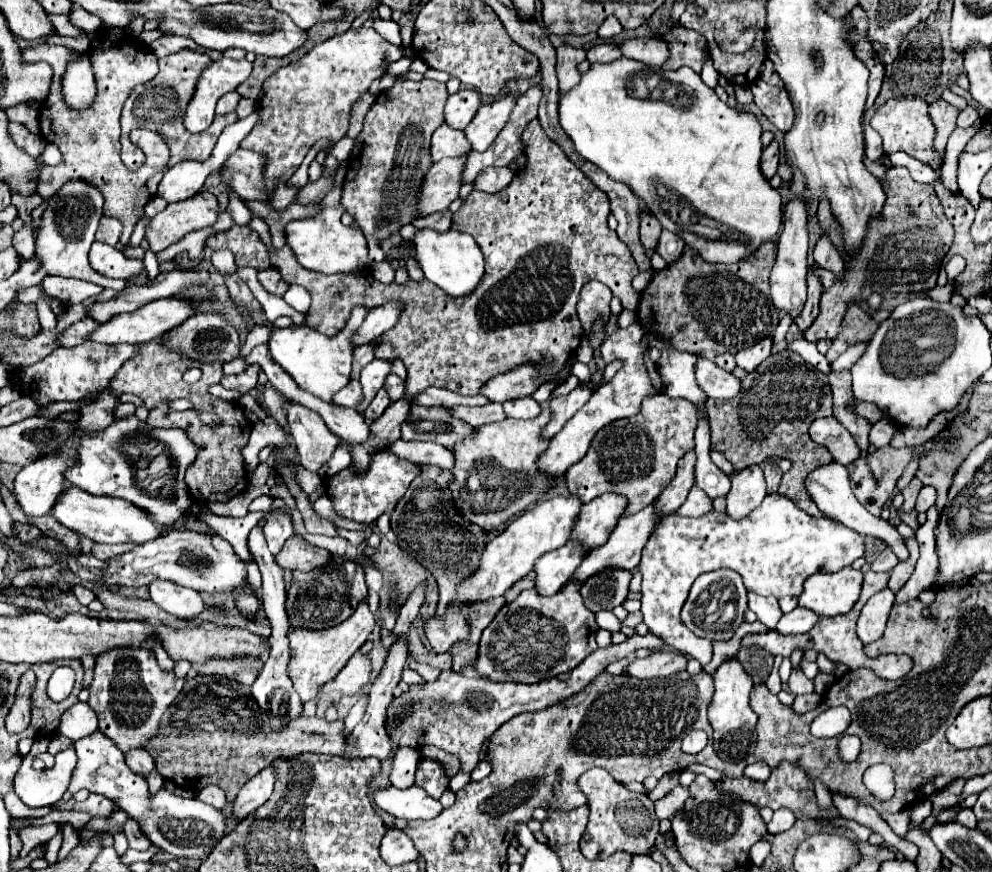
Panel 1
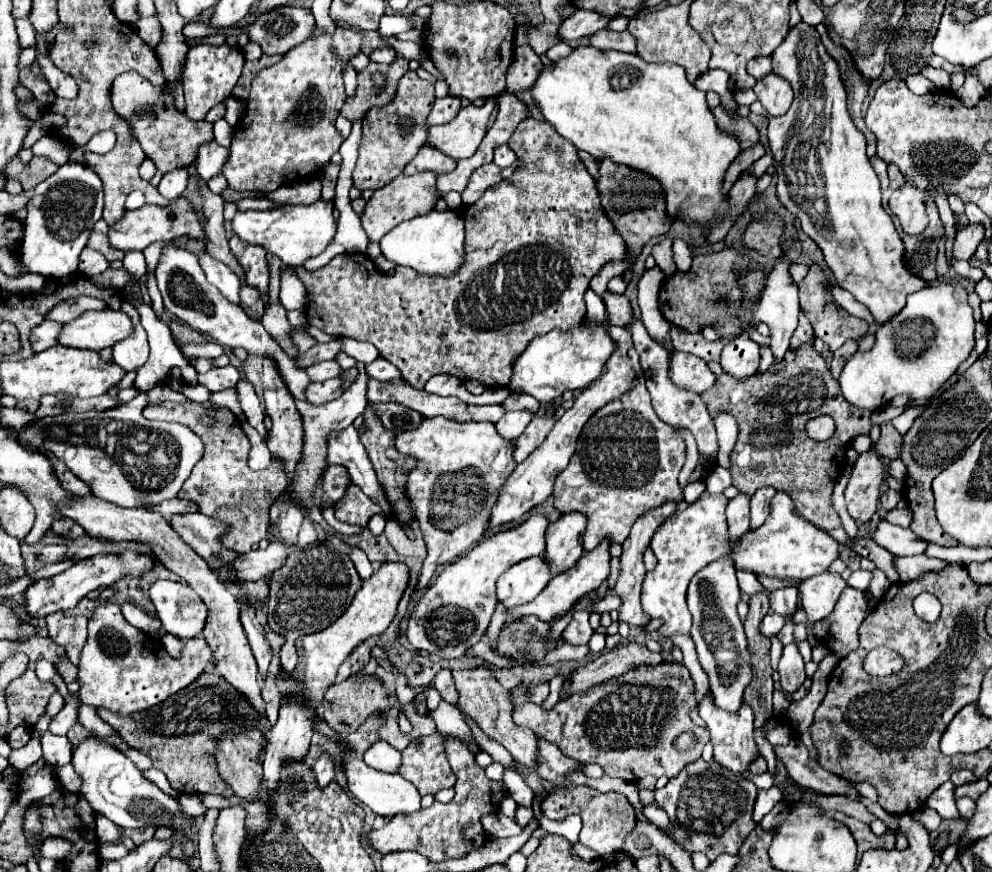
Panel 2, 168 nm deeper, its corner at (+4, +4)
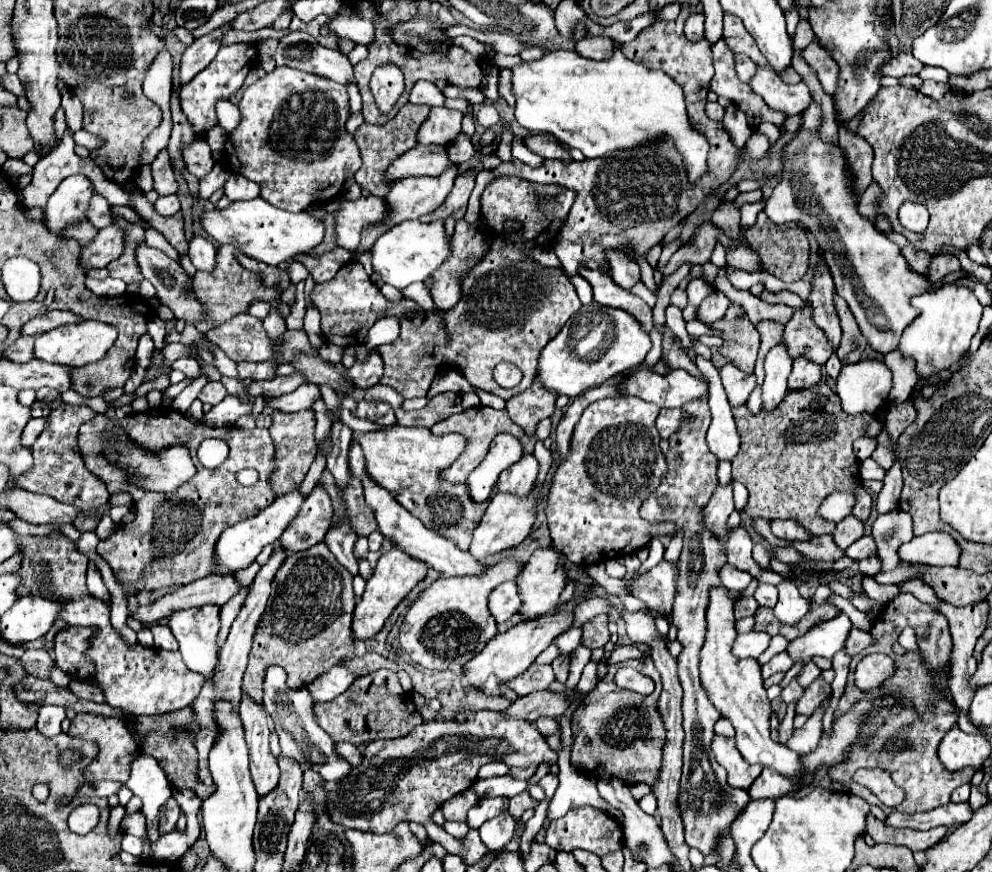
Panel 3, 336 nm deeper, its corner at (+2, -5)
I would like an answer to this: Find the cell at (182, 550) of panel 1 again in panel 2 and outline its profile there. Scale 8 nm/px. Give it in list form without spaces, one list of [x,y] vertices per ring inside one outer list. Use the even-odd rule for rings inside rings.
[[[127,550],[123,554],[99,554],[99,556],[93,556],[89,560],[75,562],[65,572],[53,576],[51,584],[49,584],[49,580],[39,580],[39,582],[31,584],[23,594],[25,596],[25,608],[27,608],[29,616],[45,618],[53,612],[75,608],[77,602],[81,598],[85,598],[91,590],[101,588],[101,586],[111,586],[123,574],[145,574],[149,570],[153,570],[153,556],[143,556],[143,554],[137,554],[131,550]]]

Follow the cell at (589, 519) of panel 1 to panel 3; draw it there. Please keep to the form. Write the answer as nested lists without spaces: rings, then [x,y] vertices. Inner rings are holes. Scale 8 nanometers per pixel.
[[[551,545],[539,547],[517,577],[517,585],[523,599],[519,609],[523,619],[535,619],[551,613],[567,585],[563,555],[559,555]]]

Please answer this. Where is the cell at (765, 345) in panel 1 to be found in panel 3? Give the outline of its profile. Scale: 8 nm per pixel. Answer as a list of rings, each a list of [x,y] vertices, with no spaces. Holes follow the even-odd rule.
[[[733,363],[723,365],[719,371],[721,371],[721,381],[723,381],[723,387],[727,391],[731,407],[747,403],[749,393],[757,385],[757,377],[753,373],[747,375],[747,373],[739,371],[739,367],[735,367]]]

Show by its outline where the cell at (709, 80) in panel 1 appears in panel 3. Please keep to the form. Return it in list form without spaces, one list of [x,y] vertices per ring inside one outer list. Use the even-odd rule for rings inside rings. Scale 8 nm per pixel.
[[[735,105],[725,107],[725,115],[721,123],[723,123],[723,129],[729,133],[733,145],[737,147],[745,147],[747,139],[753,135],[753,129],[747,123],[747,117]]]

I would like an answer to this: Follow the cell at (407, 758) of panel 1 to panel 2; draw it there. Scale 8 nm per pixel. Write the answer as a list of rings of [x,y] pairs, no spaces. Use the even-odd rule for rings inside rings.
[[[375,742],[367,748],[367,752],[363,754],[365,762],[381,772],[397,772],[397,766],[401,764],[401,752],[393,750],[393,746],[389,746],[387,742]]]

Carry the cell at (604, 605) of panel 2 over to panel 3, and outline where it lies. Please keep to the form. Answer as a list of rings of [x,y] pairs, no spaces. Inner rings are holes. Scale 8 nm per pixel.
[[[571,627],[569,631],[565,631],[563,635],[559,635],[555,639],[555,643],[559,645],[561,649],[561,655],[569,655],[581,641],[581,635],[583,635],[583,629],[581,627]]]

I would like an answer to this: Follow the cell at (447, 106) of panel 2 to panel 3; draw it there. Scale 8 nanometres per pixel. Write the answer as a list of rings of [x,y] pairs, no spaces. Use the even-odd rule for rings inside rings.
[[[433,107],[429,117],[423,121],[423,127],[419,129],[419,143],[451,143],[457,133],[461,131],[461,119],[463,113],[447,107]]]

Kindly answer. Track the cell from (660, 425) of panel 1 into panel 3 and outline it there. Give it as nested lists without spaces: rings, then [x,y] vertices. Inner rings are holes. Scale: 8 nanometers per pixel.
[[[615,397],[615,399],[601,399],[591,403],[573,433],[571,451],[563,465],[557,467],[551,479],[551,489],[547,495],[547,523],[551,529],[553,545],[561,549],[569,563],[589,567],[601,561],[609,561],[627,553],[635,553],[645,547],[653,537],[671,535],[675,531],[675,523],[647,523],[639,515],[639,507],[655,487],[663,481],[667,473],[667,461],[659,447],[659,433],[655,429],[659,407],[635,397]]]

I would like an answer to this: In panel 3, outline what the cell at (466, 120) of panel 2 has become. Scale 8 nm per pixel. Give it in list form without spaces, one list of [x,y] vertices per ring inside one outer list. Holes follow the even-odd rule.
[[[417,145],[391,163],[387,169],[387,179],[397,181],[411,175],[441,175],[443,171],[457,167],[457,163],[449,159],[447,149],[449,147],[439,145]]]

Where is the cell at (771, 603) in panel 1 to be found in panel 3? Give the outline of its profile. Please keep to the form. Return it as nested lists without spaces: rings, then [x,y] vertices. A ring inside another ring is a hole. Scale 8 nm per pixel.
[[[725,565],[725,567],[719,571],[719,577],[721,577],[723,585],[725,585],[727,589],[733,589],[733,591],[743,591],[743,589],[747,589],[747,585],[749,585],[751,579],[753,579],[749,573],[739,571],[739,569],[731,567],[731,565]]]

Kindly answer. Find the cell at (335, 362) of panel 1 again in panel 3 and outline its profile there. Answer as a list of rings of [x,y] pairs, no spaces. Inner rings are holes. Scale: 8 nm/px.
[[[195,235],[189,243],[189,257],[199,271],[213,271],[215,269],[215,247],[211,241],[203,239],[201,235]]]

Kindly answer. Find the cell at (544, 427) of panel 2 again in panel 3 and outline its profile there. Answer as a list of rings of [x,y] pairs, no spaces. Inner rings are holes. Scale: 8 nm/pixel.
[[[527,453],[519,459],[519,463],[513,463],[511,467],[507,467],[507,471],[503,471],[503,475],[499,475],[499,491],[505,493],[517,493],[517,495],[525,495],[535,479],[537,479],[537,471],[539,471],[539,463],[535,459],[533,453]]]

